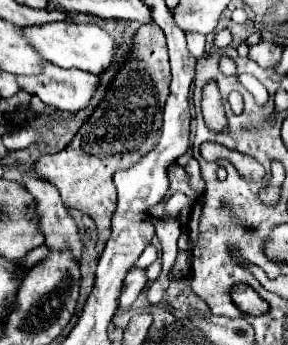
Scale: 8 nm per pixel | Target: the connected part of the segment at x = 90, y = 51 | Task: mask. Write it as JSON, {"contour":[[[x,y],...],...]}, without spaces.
{"contour":[[[62,21],[62,23],[50,23],[40,27],[26,27],[24,35],[28,35],[28,41],[40,51],[44,59],[50,63],[64,67],[64,69],[82,69],[92,75],[102,75],[114,61],[118,43],[100,27],[100,25],[78,25],[74,21]]]}

